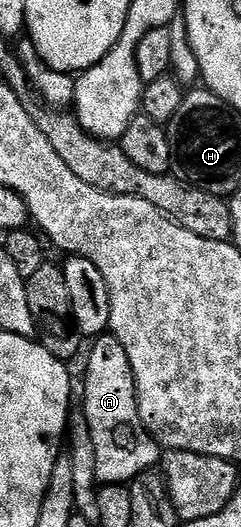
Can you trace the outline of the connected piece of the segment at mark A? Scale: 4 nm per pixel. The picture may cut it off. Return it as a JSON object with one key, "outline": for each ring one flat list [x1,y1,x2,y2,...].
{"outline":[[110,333,95,336,91,343,92,348,88,351,88,368,84,371,84,404,82,404,82,410,90,425,90,437,94,437,96,477,101,484,122,483,127,485,143,471,151,471,159,464,162,458,162,448,140,420,134,373,130,369,130,357,126,357,126,349,122,349,122,343]]}

